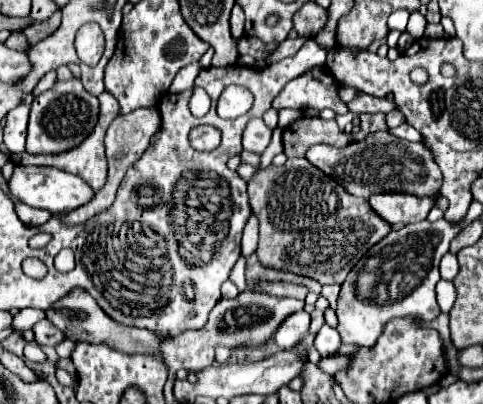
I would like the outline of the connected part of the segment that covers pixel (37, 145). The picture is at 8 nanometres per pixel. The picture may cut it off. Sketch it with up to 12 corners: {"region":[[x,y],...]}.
{"region":[[78,78],[32,102],[26,152],[80,146],[100,114]]}

